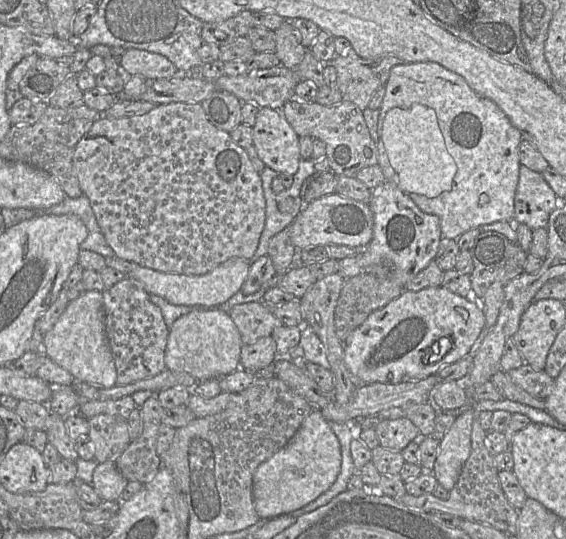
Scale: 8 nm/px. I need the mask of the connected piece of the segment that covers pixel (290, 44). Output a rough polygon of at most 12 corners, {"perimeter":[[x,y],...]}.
{"perimeter":[[289,20],[274,30],[280,63],[296,68],[306,51]]}

